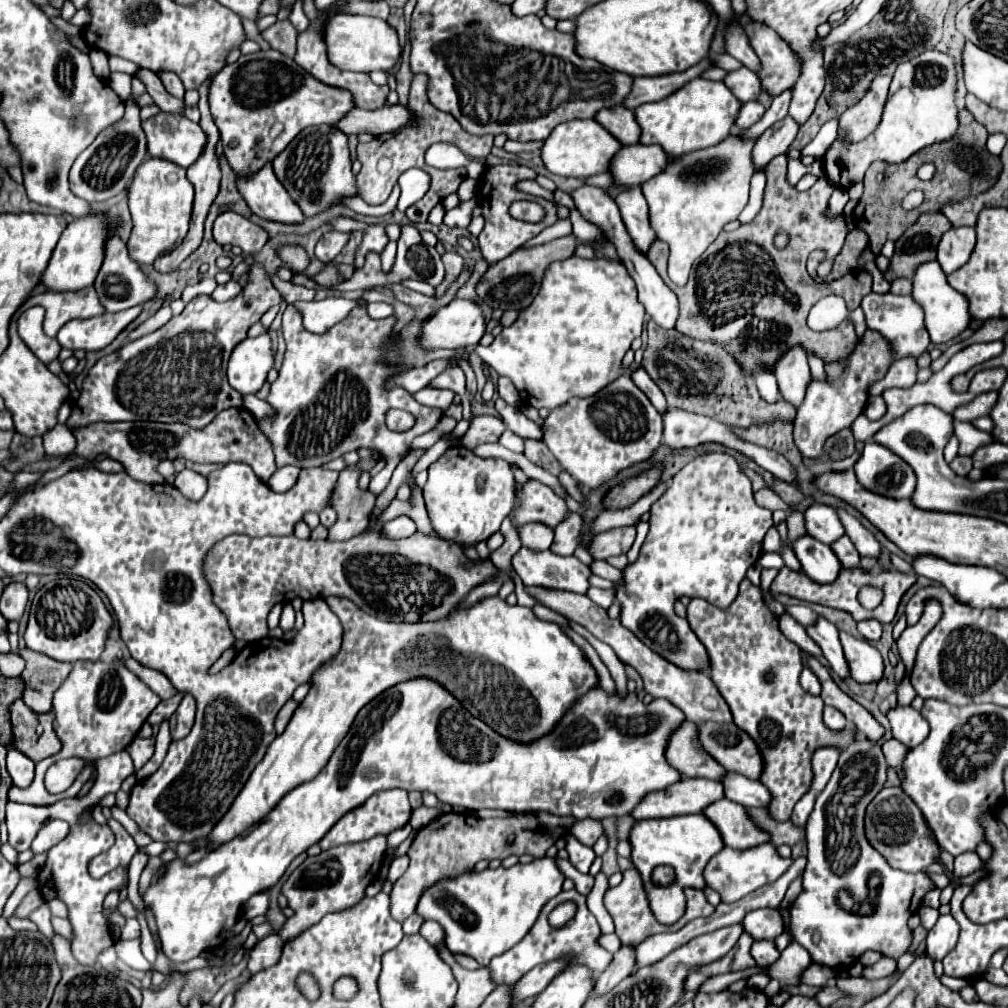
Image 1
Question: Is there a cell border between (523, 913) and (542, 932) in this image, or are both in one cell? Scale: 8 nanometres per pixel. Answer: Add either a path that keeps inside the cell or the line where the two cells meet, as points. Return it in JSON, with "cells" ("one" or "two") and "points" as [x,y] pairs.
{"cells":"two","points":[[507,953],[507,950],[523,941],[527,932],[531,930],[533,924],[537,921],[543,906],[559,893]]}

